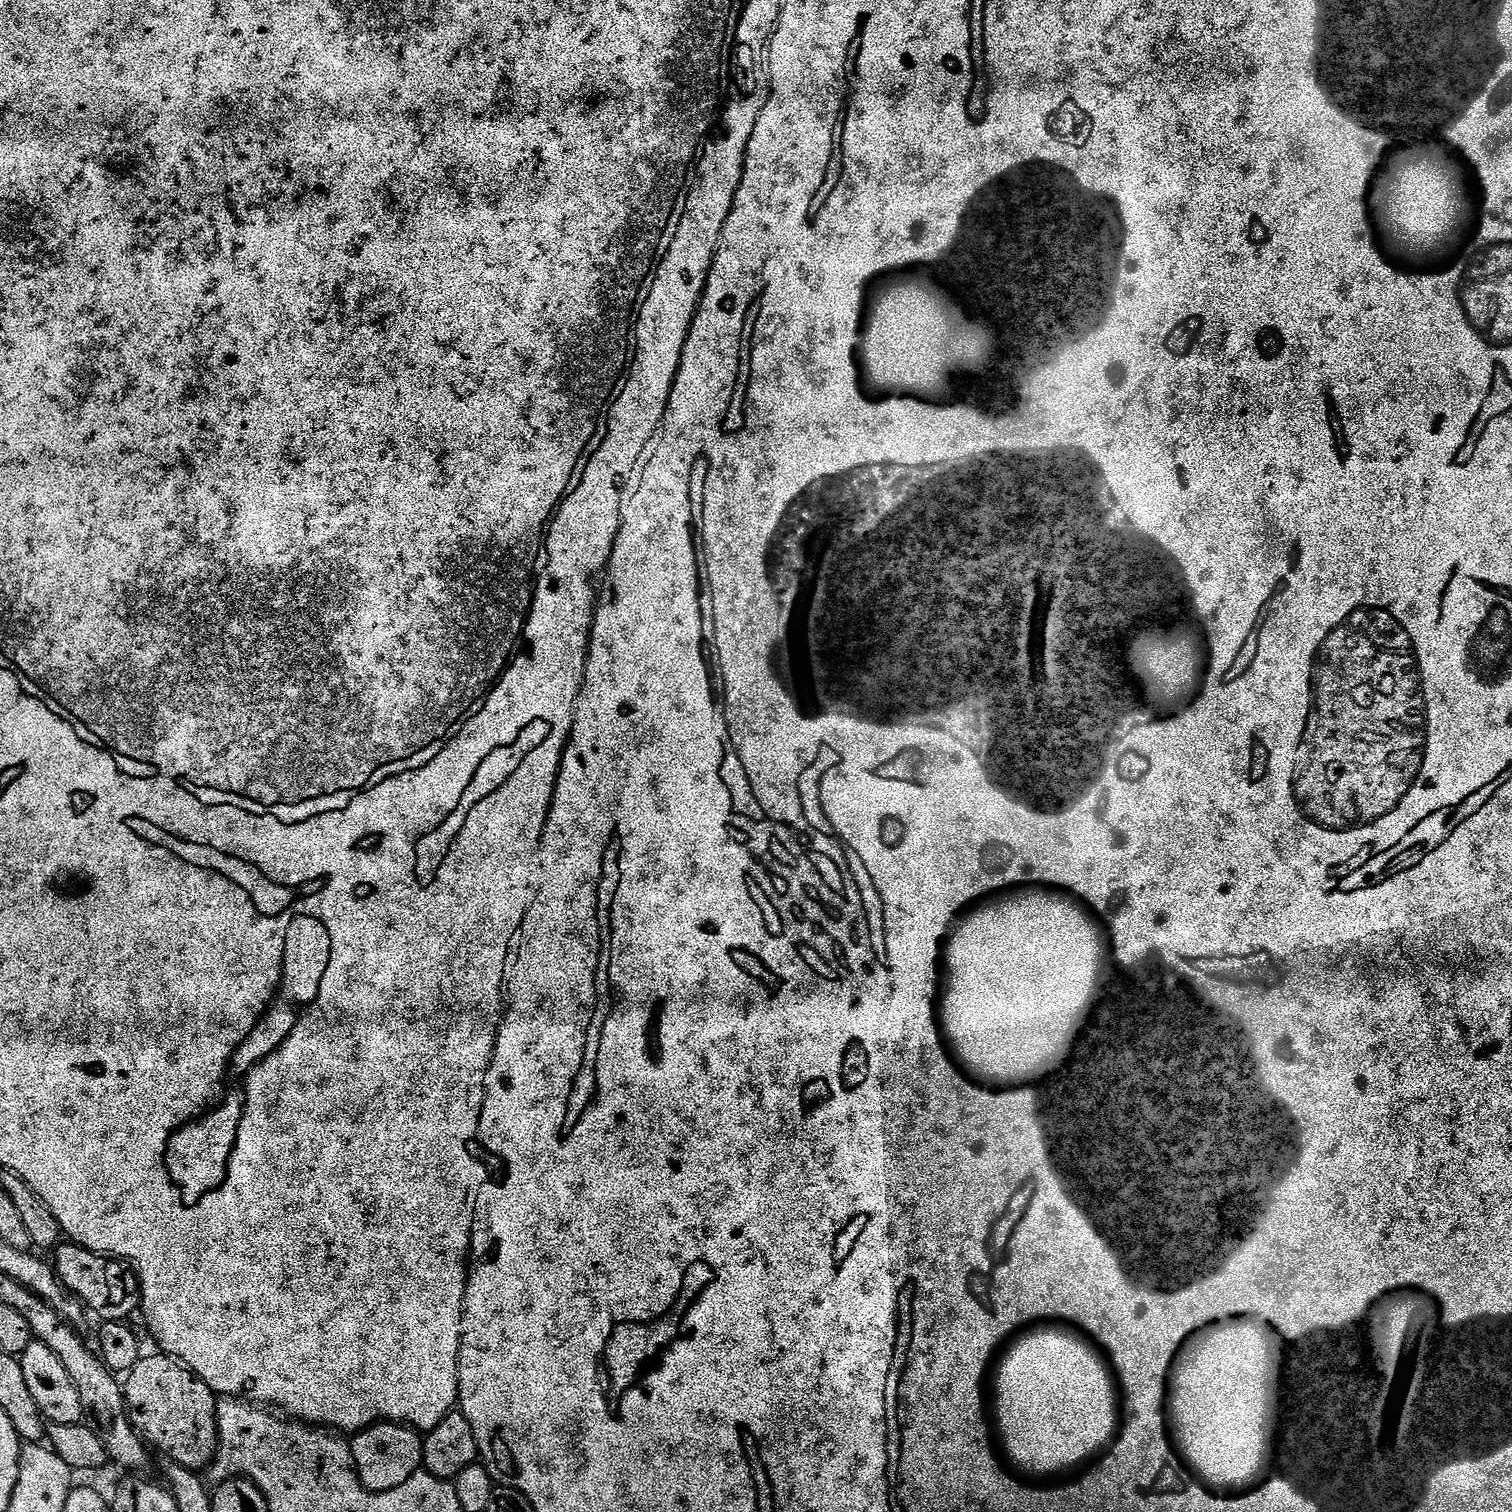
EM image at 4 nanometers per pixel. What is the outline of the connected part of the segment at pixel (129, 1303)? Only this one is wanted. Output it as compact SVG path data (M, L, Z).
M61 1242L54 1249L54 1271L60 1283L75 1296L89 1313L97 1312L101 1321L127 1321L132 1311L141 1307L140 1281L133 1269L119 1258L91 1252L78 1244Z

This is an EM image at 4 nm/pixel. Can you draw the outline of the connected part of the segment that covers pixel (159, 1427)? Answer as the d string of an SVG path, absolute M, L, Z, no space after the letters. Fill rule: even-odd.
M141 1355L140 1361L133 1366L131 1372L127 1373L123 1389L128 1417L132 1419L133 1426L136 1427L136 1431L144 1437L145 1441L155 1451L157 1448L158 1451L165 1452L163 1455L167 1459L193 1470L207 1469L216 1455L216 1406L218 1397L210 1386L206 1386L206 1382L202 1382L192 1373L191 1368L184 1367L180 1361L173 1360L170 1356L155 1355Z

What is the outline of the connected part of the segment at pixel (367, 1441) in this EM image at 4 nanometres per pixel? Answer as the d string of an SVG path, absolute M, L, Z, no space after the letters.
M381 1422L361 1428L351 1437L350 1447L358 1478L370 1492L385 1492L402 1486L406 1478L421 1471L424 1463L424 1442L421 1433L406 1424Z

